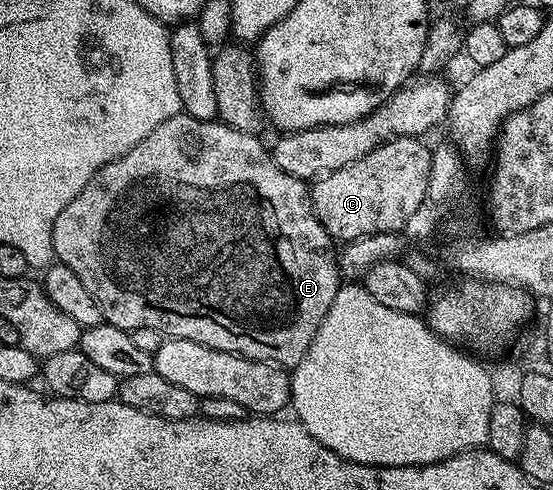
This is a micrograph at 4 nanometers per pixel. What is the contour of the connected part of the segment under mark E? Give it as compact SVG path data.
M181 112L175 114L170 120L158 124L158 128L154 128L154 132L150 132L150 136L146 136L146 140L139 142L130 152L124 154L118 160L114 160L110 164L103 166L86 184L86 188L82 188L82 192L78 192L78 196L74 196L74 200L70 204L66 204L66 208L62 209L61 214L54 220L53 252L59 262L69 266L74 272L74 276L78 276L78 280L82 280L82 284L86 284L86 292L90 292L90 296L94 296L94 300L98 300L98 304L104 313L105 322L109 322L111 326L117 326L129 332L139 326L154 328L168 338L194 340L203 346L218 348L222 352L230 352L231 354L241 354L243 358L253 358L259 362L270 362L272 365L281 368L295 368L304 359L306 352L310 348L310 344L314 340L314 336L318 332L318 328L322 324L322 320L326 316L326 312L330 312L330 304L334 304L334 296L342 285L338 254L335 249L332 251L332 245L334 245L333 237L328 234L326 228L319 222L319 218L315 214L309 183L305 179L295 178L286 172L282 172L282 168L278 168L275 160L272 159L269 147L267 145L264 147L259 142L260 140L257 135L235 130L233 126L227 126L222 121L213 120L207 122L206 120L194 120L189 114Z

